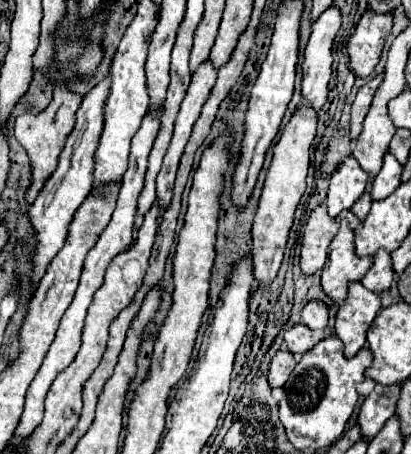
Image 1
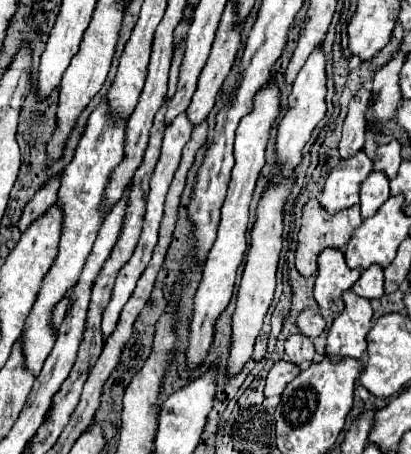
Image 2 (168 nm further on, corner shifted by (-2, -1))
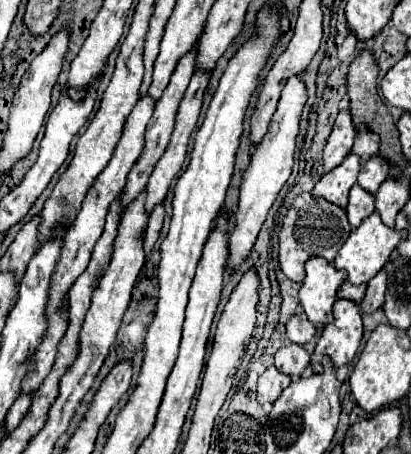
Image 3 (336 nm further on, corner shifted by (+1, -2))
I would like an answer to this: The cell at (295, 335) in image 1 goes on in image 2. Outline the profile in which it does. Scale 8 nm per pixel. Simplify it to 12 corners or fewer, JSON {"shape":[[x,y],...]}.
{"shape":[[307,335],[285,341],[289,361],[301,369],[313,361],[315,347]]}

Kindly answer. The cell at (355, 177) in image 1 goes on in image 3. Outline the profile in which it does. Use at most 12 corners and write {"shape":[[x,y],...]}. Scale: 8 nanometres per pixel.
{"shape":[[348,154],[316,182],[312,194],[346,208],[360,158]]}

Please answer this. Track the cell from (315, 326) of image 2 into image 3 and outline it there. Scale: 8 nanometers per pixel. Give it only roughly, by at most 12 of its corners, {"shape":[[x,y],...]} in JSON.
{"shape":[[294,314],[286,324],[286,338],[302,346],[316,328],[304,314]]}

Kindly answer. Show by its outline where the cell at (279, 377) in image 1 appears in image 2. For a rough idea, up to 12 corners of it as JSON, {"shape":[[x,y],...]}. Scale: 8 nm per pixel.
{"shape":[[277,361],[265,385],[265,395],[281,395],[299,375],[291,361]]}

